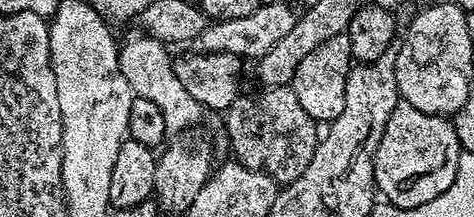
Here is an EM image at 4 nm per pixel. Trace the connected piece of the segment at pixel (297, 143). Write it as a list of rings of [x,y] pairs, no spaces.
[[[271,86],[258,91],[258,94],[242,93],[224,111],[232,157],[242,166],[265,171],[278,184],[299,180],[307,172],[311,156],[315,156],[317,123],[307,116],[303,104],[299,104],[299,96],[289,86]]]

